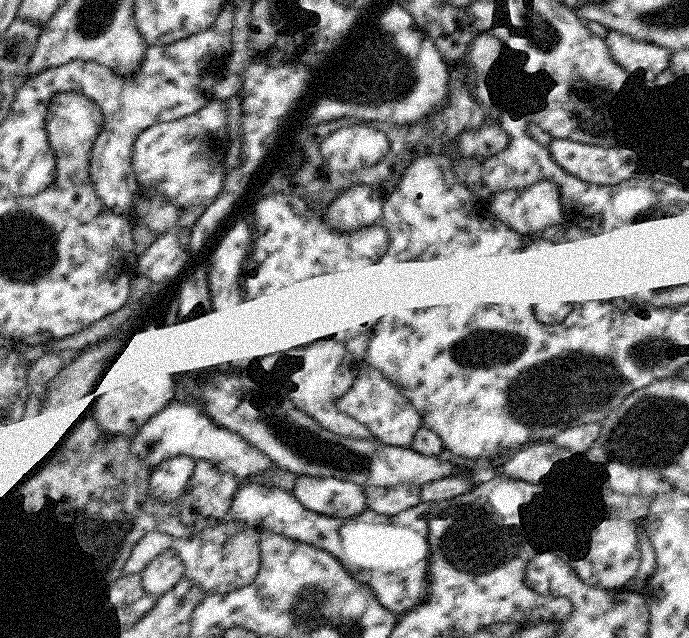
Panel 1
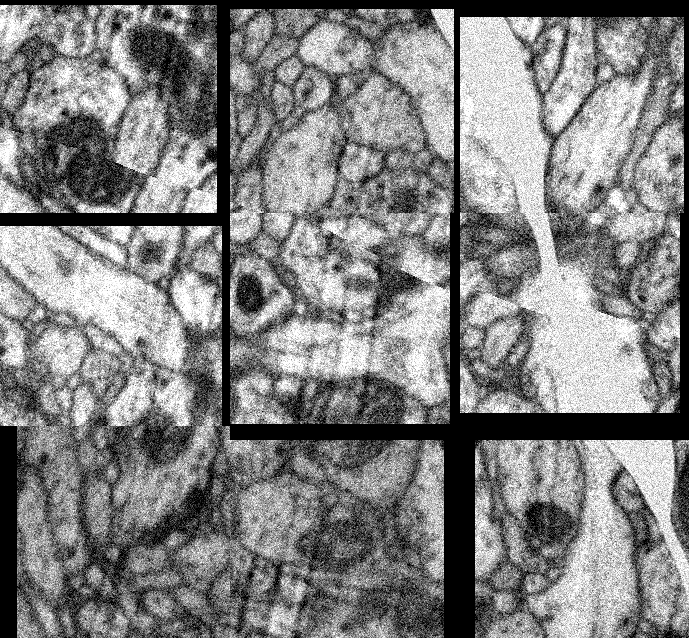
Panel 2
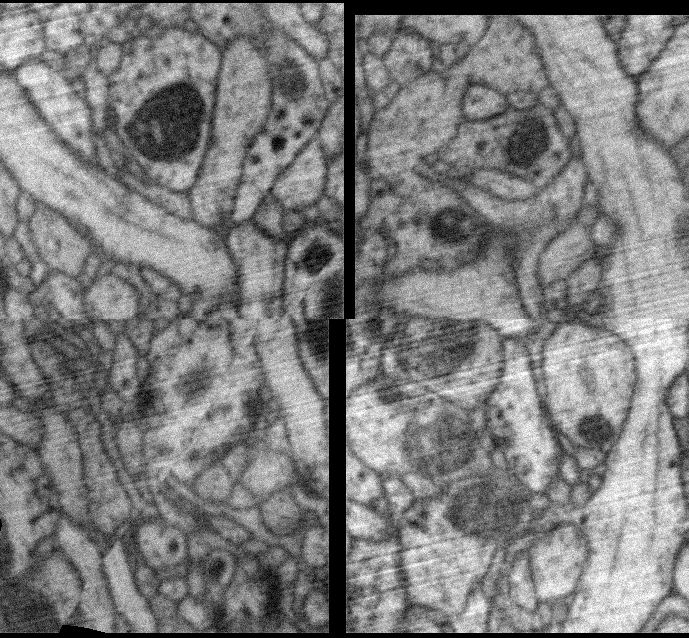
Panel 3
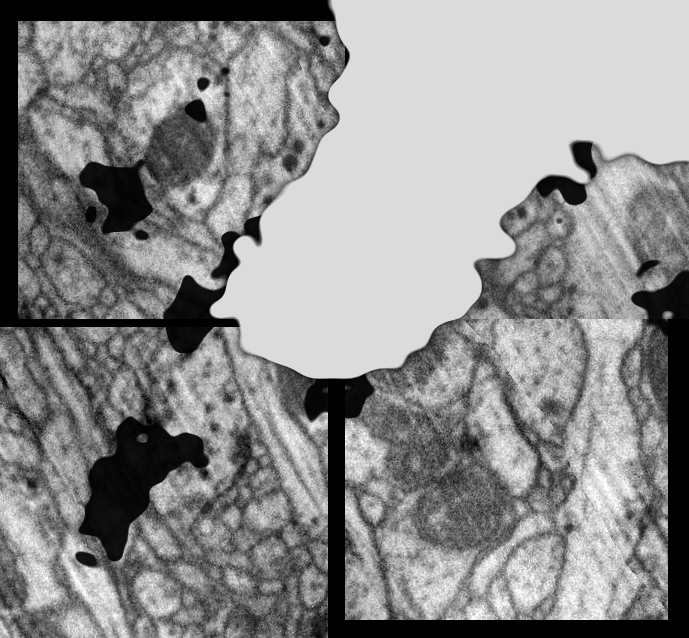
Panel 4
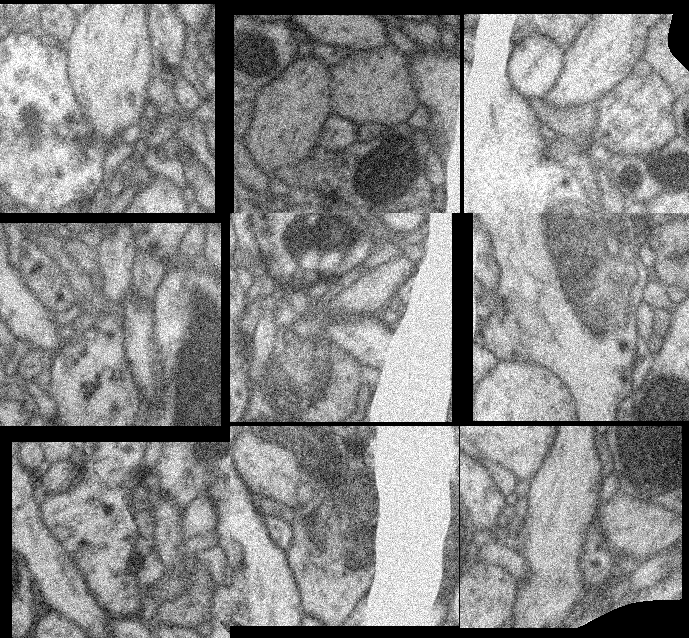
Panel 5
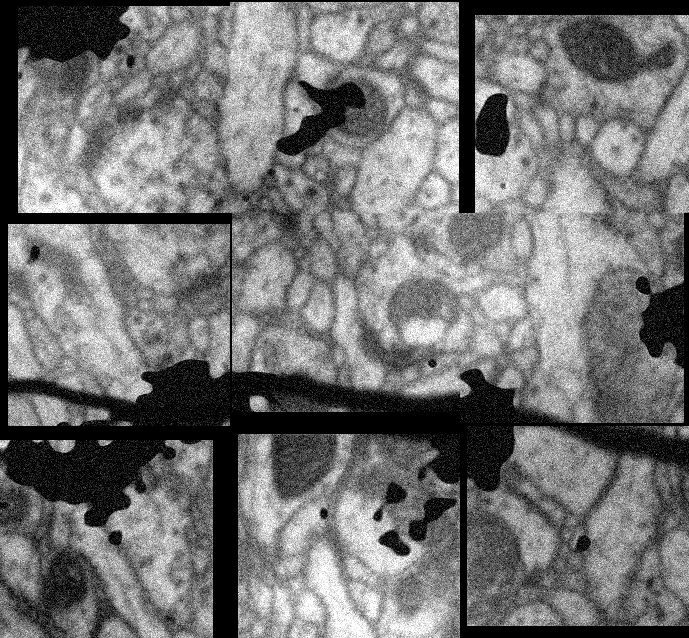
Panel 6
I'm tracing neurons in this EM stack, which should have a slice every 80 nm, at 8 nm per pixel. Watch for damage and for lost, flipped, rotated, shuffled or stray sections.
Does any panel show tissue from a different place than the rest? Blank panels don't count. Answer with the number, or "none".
1

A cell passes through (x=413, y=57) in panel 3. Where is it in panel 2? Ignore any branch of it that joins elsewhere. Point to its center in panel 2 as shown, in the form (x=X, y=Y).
(x=314, y=88)

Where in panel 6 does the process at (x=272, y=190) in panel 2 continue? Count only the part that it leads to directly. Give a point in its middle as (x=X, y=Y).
(x=391, y=168)

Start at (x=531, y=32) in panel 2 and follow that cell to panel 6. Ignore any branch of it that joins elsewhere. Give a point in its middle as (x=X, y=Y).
(x=525, y=73)

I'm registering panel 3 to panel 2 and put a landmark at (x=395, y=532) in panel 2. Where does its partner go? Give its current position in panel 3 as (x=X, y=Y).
(x=484, y=440)

